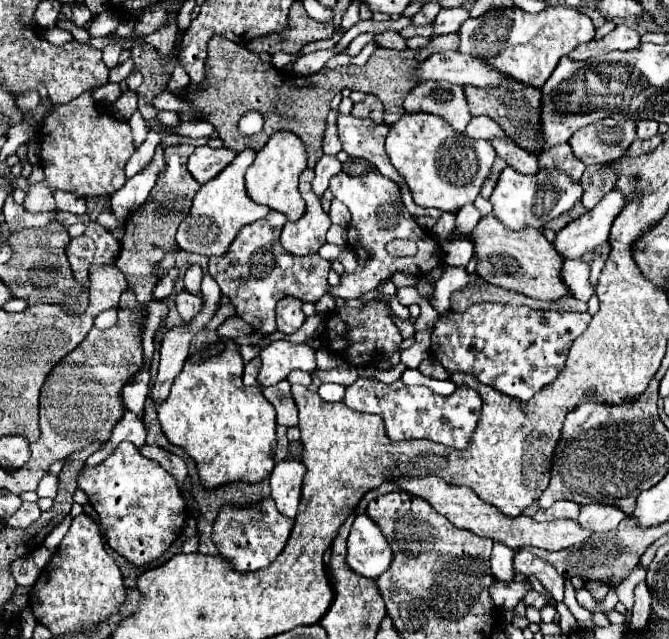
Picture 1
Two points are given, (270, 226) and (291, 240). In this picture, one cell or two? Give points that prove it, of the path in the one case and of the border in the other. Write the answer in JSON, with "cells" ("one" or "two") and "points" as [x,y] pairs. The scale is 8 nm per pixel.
{"cells":"two","points":[[287,221],[285,225],[281,227],[280,242],[282,243],[282,246],[291,255],[297,257],[318,253]]}

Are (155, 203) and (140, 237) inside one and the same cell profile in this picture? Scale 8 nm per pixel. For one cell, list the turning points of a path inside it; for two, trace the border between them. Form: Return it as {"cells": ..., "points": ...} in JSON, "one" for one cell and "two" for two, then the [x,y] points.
{"cells":"one","points":[[149,220]]}

